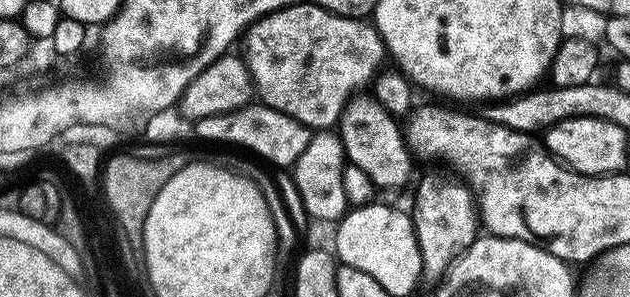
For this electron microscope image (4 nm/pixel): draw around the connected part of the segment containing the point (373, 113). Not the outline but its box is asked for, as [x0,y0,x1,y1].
[339,93,411,189]

